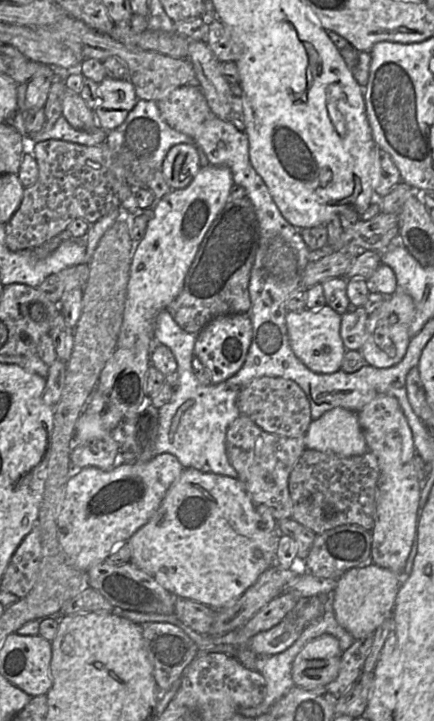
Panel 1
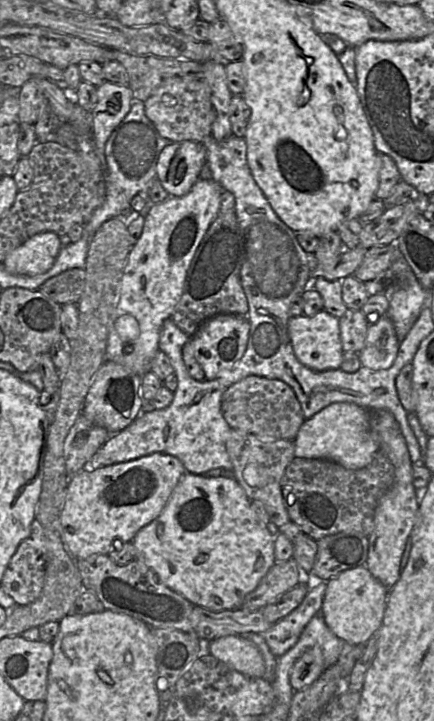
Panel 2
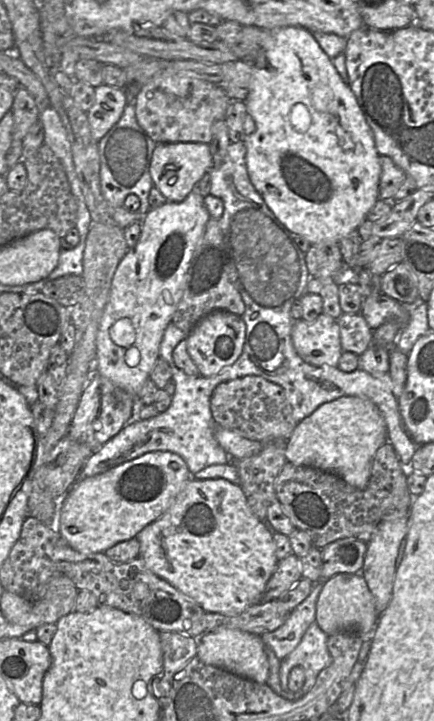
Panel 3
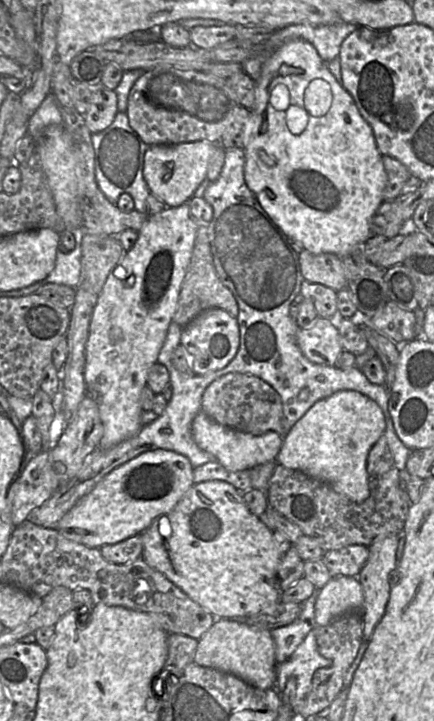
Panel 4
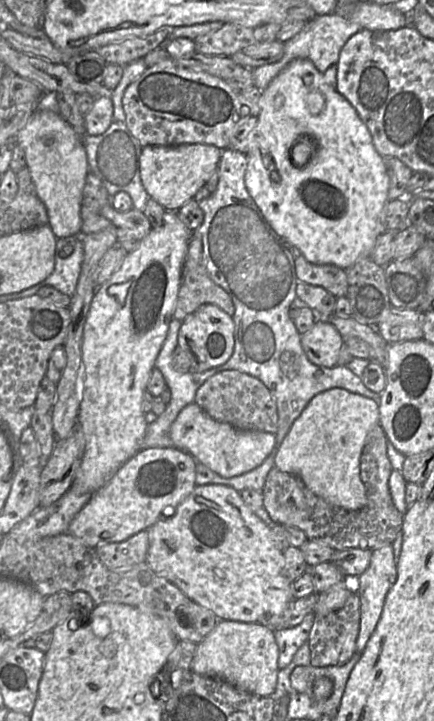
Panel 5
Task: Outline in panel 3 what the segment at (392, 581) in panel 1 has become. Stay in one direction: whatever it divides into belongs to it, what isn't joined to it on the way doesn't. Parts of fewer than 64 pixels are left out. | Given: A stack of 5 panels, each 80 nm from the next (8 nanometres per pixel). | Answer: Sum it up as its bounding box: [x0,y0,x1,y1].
[316,573,379,639]

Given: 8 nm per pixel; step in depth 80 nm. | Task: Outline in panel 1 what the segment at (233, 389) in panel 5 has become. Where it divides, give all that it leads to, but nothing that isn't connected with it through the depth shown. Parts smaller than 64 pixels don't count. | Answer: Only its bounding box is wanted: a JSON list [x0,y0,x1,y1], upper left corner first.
[236,377,311,438]

